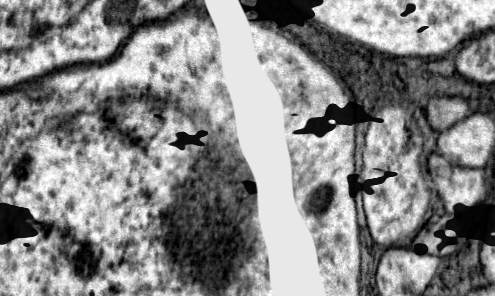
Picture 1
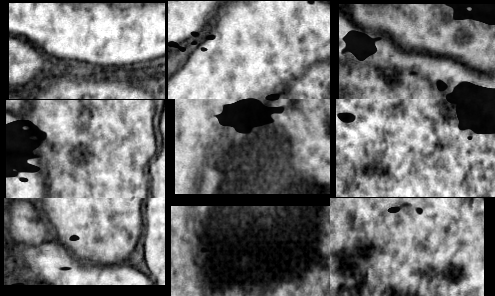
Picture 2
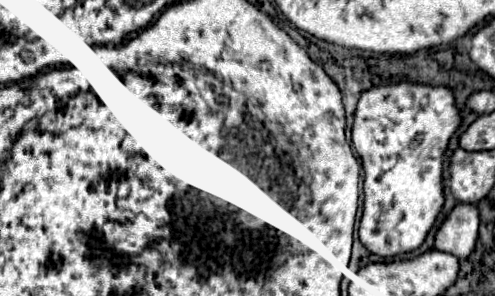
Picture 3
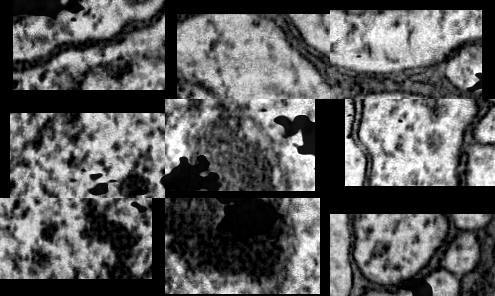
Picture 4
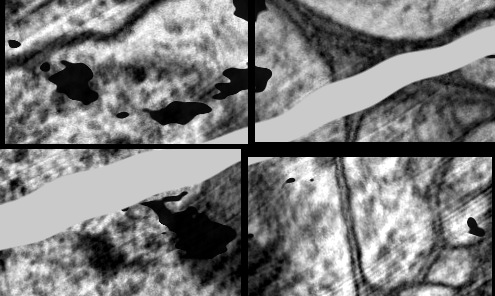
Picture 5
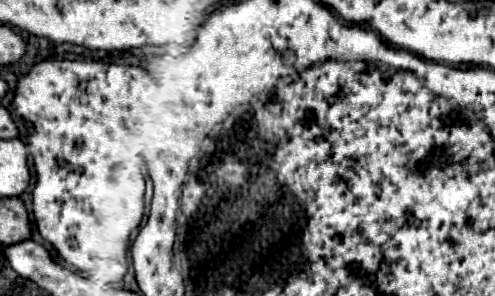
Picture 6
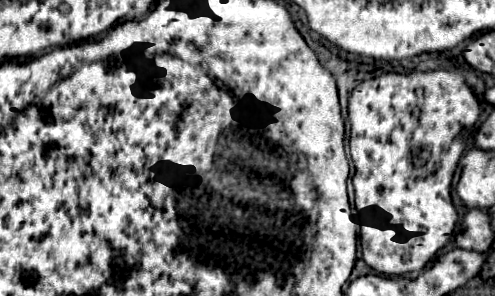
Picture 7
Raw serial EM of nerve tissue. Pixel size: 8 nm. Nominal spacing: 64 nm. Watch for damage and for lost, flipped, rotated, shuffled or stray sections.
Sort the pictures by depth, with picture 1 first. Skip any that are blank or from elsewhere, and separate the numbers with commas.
1, 5, 3, 4, 2, 7, 6

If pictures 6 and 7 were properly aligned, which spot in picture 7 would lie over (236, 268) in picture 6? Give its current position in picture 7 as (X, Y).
(255, 255)

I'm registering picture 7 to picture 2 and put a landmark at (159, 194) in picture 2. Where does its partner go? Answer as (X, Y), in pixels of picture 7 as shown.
(345, 196)

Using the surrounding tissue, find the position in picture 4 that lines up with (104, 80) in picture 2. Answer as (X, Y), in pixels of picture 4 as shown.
(385, 87)

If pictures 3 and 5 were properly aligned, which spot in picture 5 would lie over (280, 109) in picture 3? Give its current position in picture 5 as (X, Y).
(272, 95)

